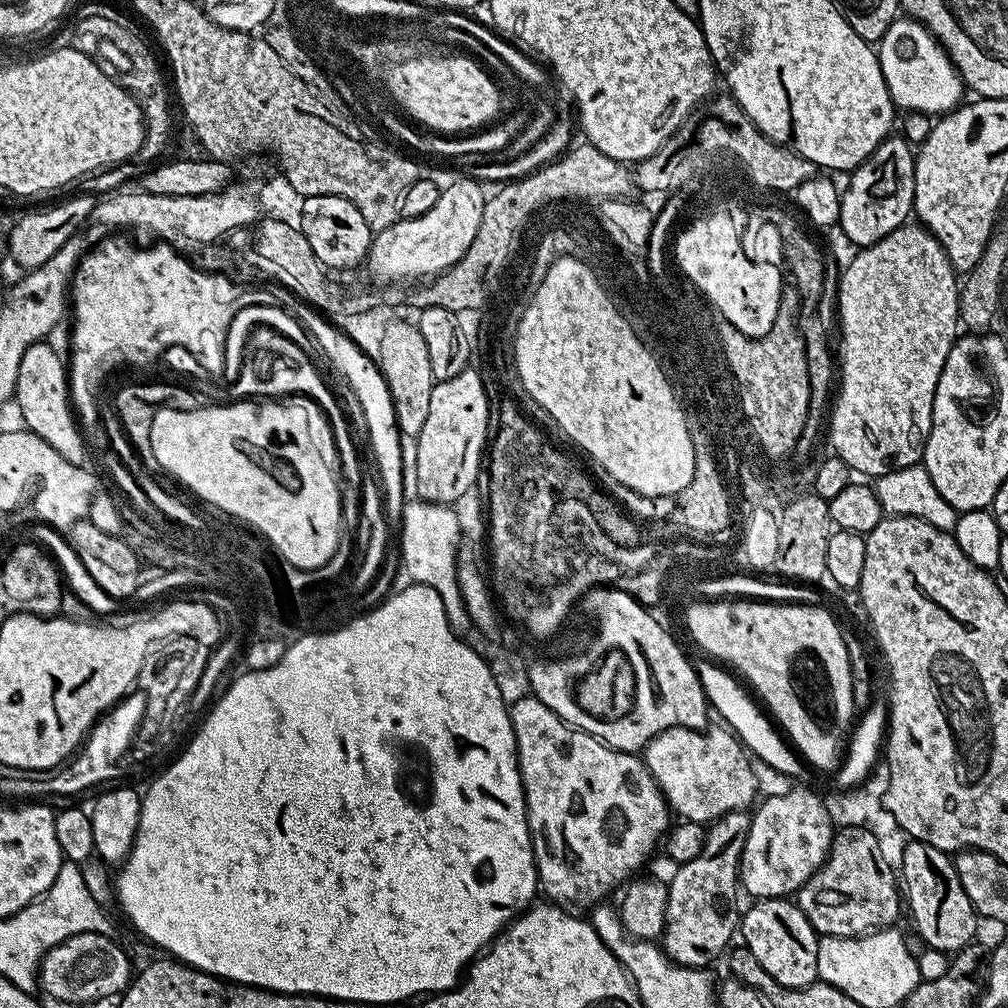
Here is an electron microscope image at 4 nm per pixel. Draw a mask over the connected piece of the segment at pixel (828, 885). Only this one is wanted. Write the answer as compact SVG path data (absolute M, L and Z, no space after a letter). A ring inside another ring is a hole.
M868 826L841 827L835 833L831 855L795 893L795 904L821 937L868 938L871 932L890 927L900 916L902 888L893 865L883 857L881 837L872 830Z

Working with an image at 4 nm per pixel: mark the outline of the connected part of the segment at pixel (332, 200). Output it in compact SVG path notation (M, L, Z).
M305 196L302 204L304 213L300 216L299 231L310 242L310 250L314 250L325 269L352 268L367 257L374 233L366 226L366 218L358 214L358 206L337 196Z

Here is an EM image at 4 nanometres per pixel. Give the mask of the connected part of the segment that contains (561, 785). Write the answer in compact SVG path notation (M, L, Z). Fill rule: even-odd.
M531 694L511 705L510 715L524 787L524 806L532 833L532 859L536 861L539 881L544 885L552 880L552 896L556 899L553 901L561 905L592 904L623 876L631 877L631 872L655 850L656 843L668 836L673 813L639 755L618 752L589 732L572 727ZM611 824L613 836L608 836Z

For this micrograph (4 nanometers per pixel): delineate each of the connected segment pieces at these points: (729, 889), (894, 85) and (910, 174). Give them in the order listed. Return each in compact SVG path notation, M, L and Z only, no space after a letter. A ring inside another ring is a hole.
M742 810L725 813L713 821L705 831L703 852L696 859L681 863L676 868L678 870L674 878L669 879L662 947L666 957L679 967L699 969L709 967L708 964L714 961L725 947L725 950L729 947L728 942L732 934L734 936L737 931L736 892L738 893L739 860L750 821L751 817Z
M911 18L893 20L884 37L878 41L878 55L882 78L897 109L904 108L905 113L945 114L951 112L965 99L963 96L964 92L966 93L966 85L961 80L960 73L953 66L952 59L948 57L948 51L932 37L925 24L919 24L917 20Z
M892 134L877 146L870 158L851 169L848 189L845 187L840 197L838 228L855 247L877 244L913 215L915 160L913 145L903 135Z

